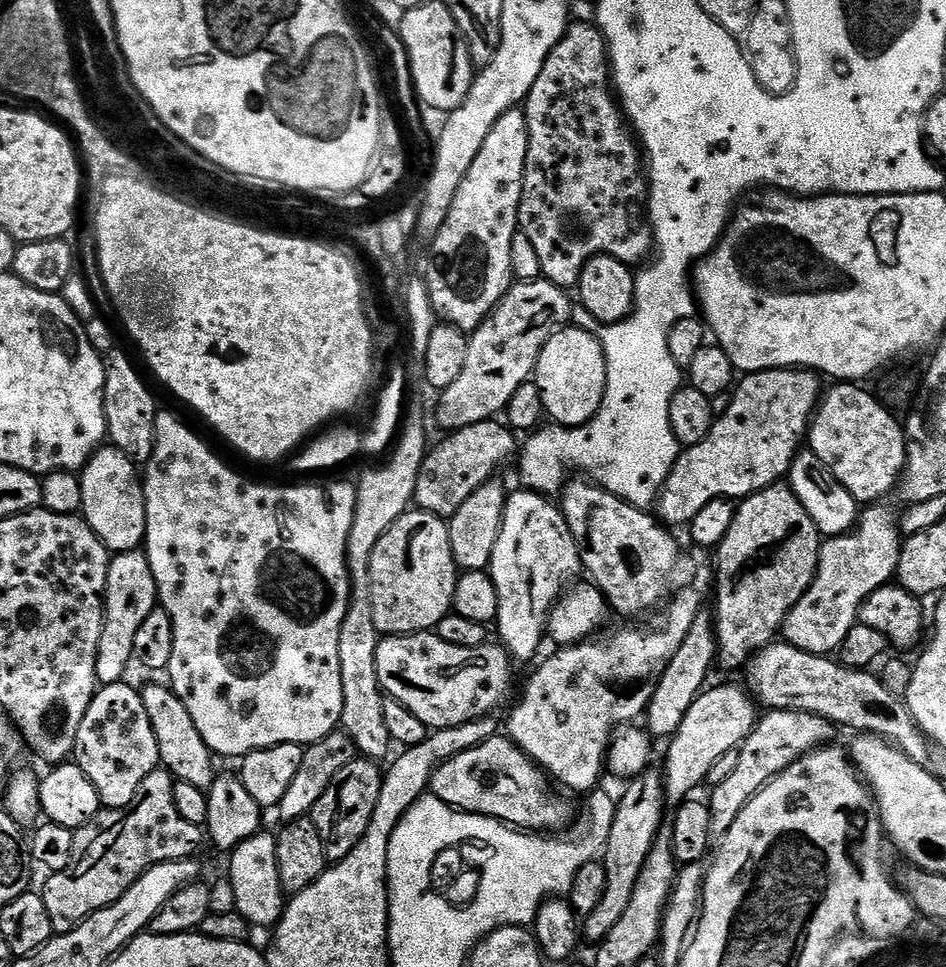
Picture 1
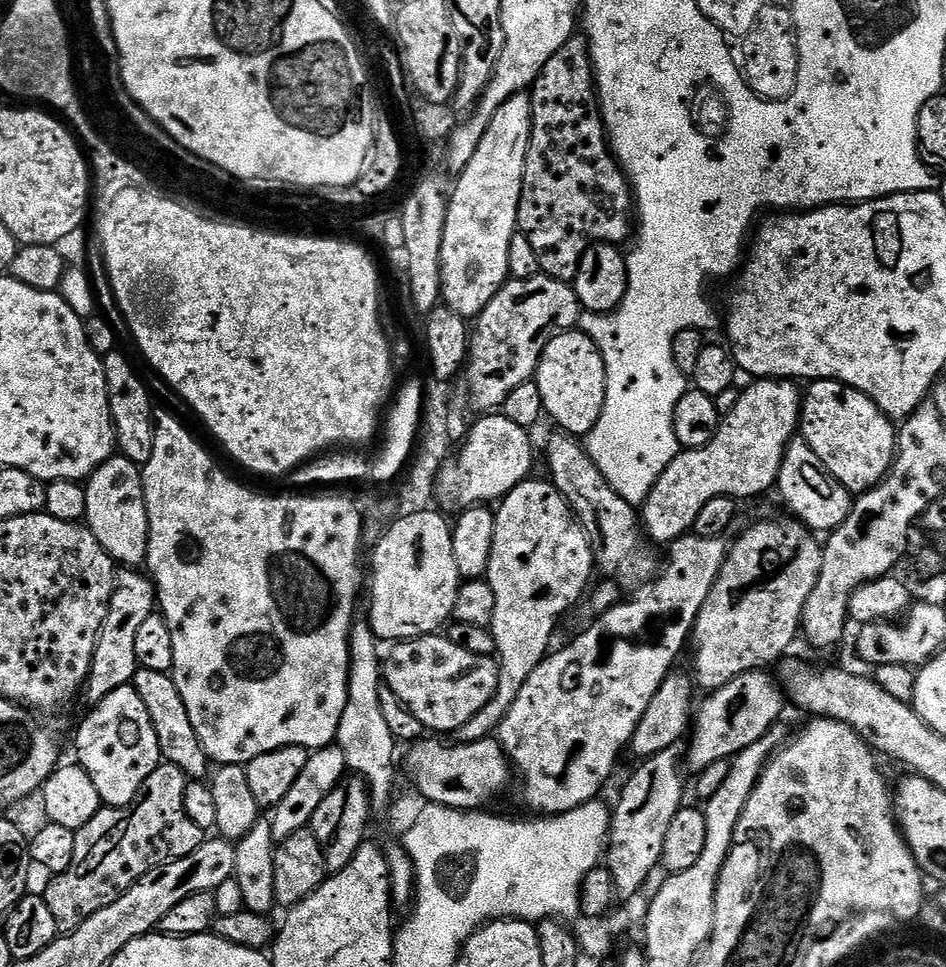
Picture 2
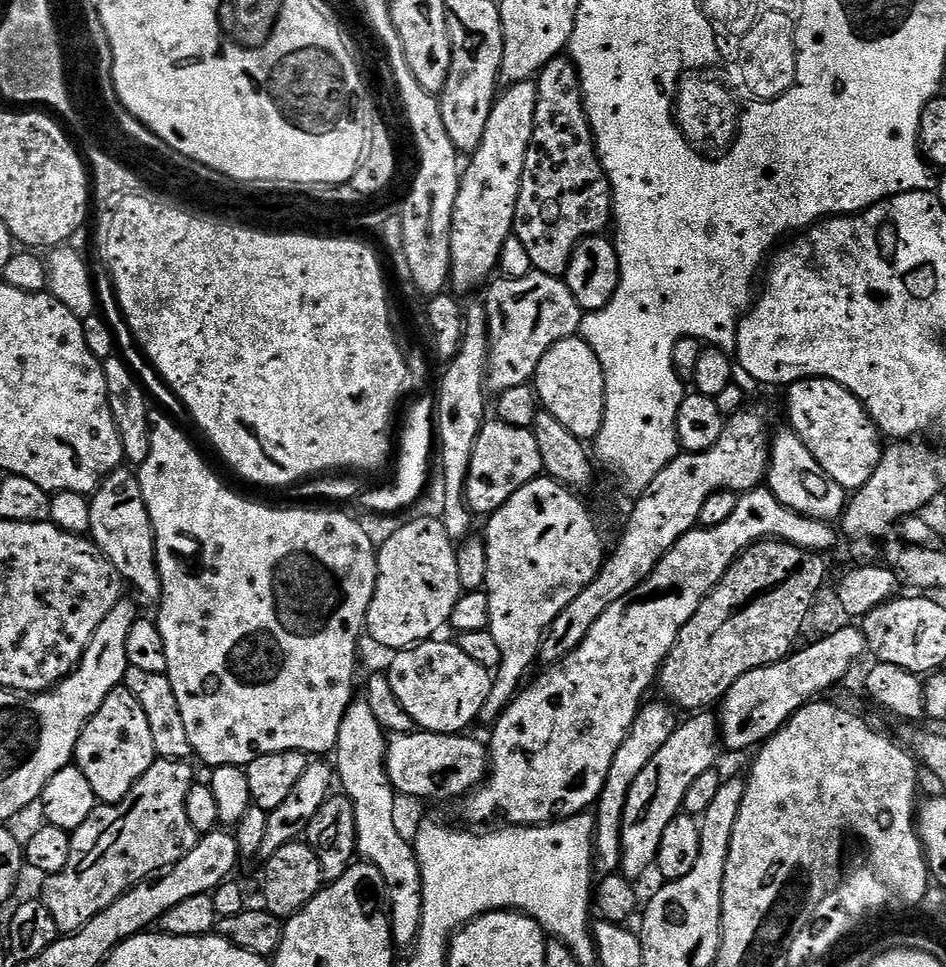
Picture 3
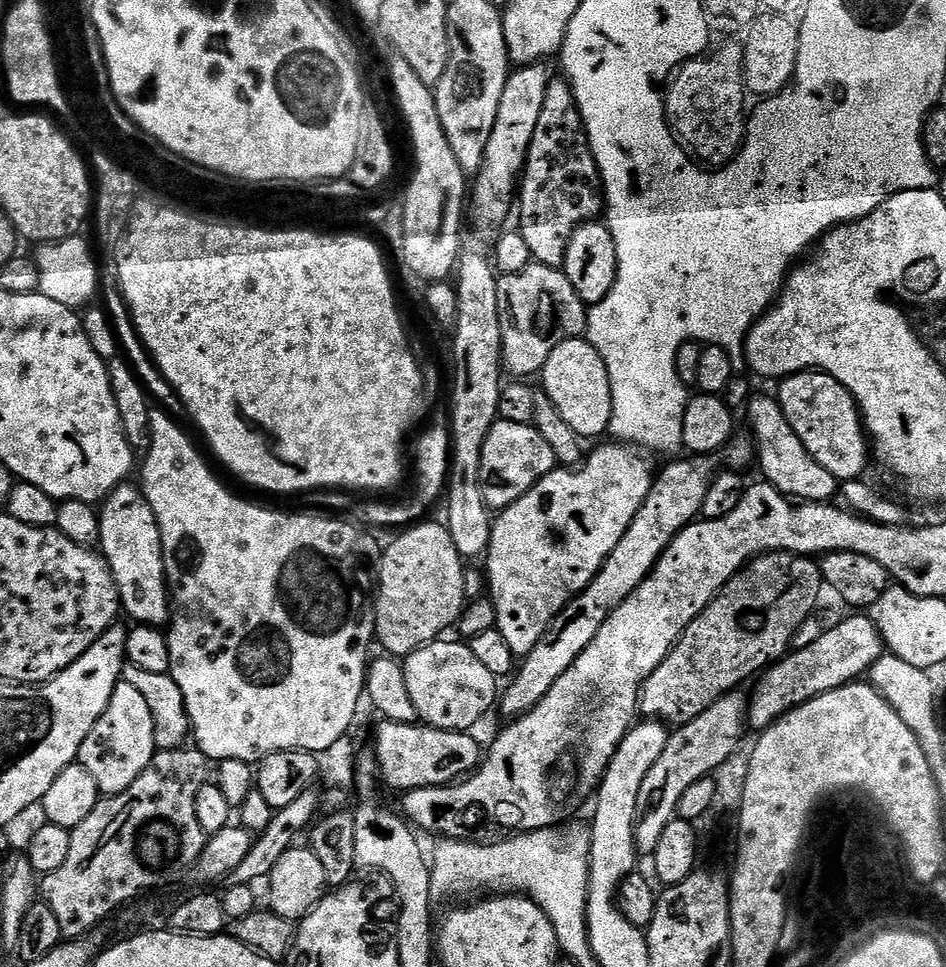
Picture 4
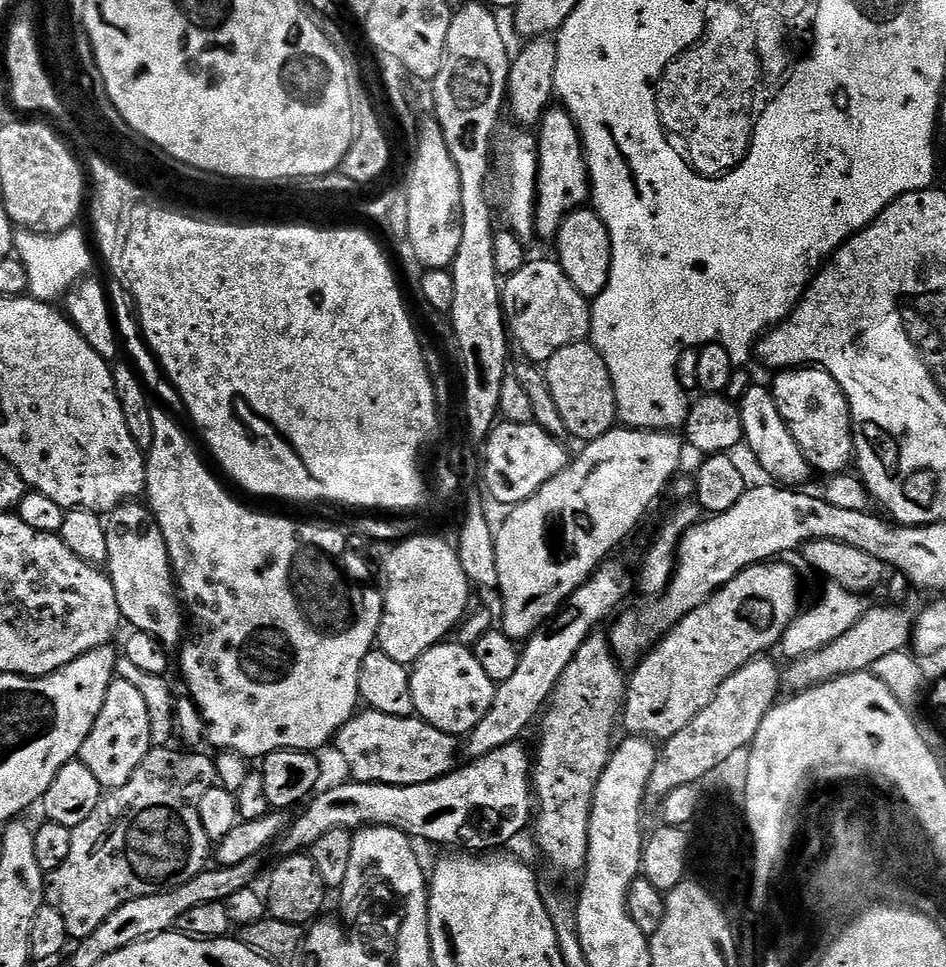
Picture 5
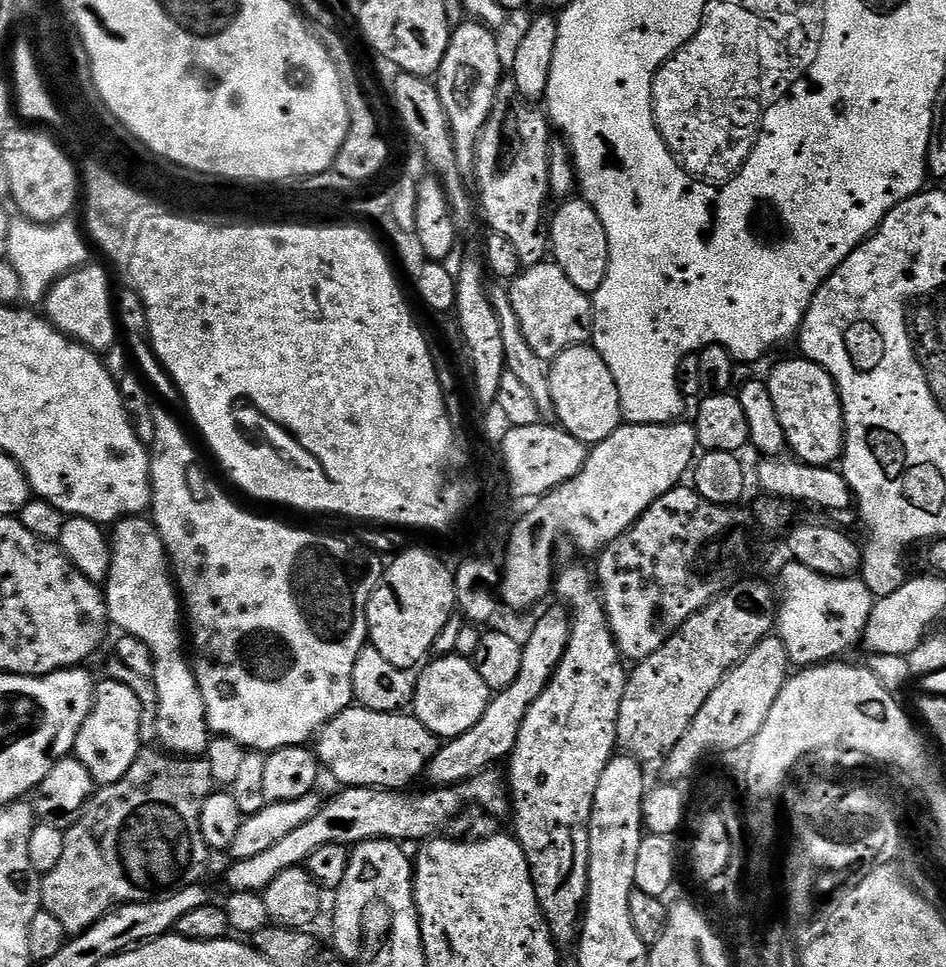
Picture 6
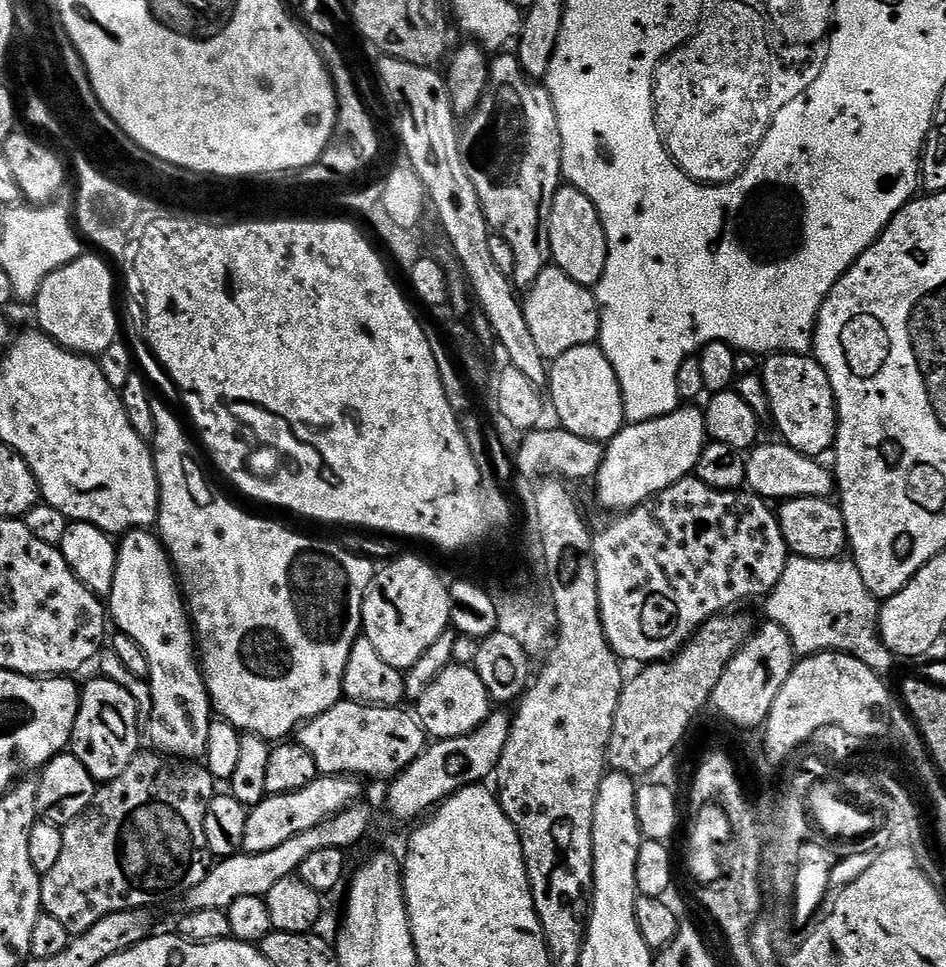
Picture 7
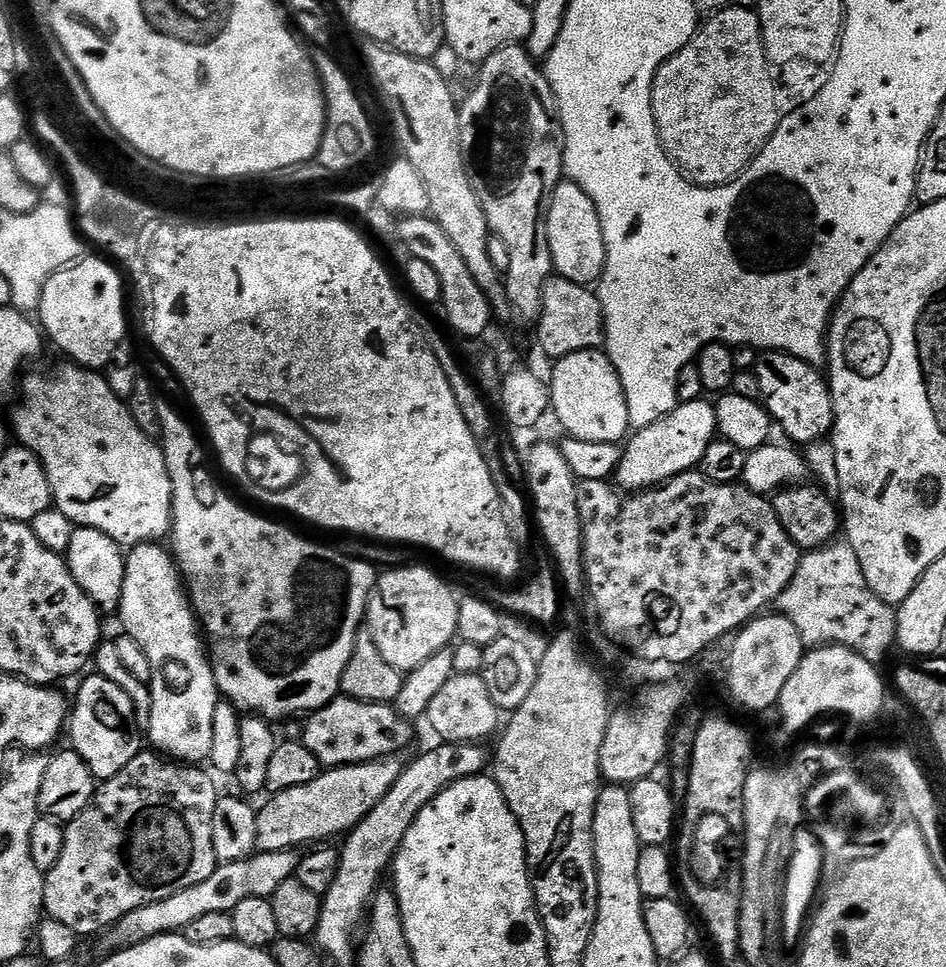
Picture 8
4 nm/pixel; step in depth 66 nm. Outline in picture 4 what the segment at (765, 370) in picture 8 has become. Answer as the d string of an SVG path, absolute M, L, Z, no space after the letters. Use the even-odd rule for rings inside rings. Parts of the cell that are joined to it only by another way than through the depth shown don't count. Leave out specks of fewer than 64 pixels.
M810 371L799 372L779 381L778 399L786 422L790 422L794 434L802 438L802 446L838 482L859 480L865 474L864 467L870 464L870 440L866 435L860 407L848 391L830 374Z

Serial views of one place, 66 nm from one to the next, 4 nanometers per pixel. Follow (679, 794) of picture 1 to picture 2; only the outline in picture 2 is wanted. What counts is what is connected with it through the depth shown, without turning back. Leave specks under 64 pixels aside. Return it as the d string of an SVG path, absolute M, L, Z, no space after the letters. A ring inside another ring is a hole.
M764 670L742 674L711 693L701 708L699 705L690 736L692 745L686 748L686 764L693 768L693 773L699 774L703 768L719 760L731 761L732 757L746 750L746 746L754 746L754 742L779 721L776 719L786 705L786 697L781 685L773 677L772 681L768 674Z

